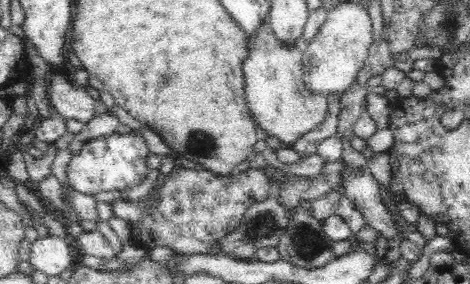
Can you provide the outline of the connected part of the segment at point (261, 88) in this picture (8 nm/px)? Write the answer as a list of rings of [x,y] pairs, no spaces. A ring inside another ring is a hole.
[[[263,22],[257,37],[249,39],[249,53],[247,59],[243,61],[248,109],[263,133],[278,137],[283,145],[286,143],[292,146],[295,141],[317,128],[327,118],[329,109],[327,99],[309,93],[304,84],[303,47],[284,45],[275,36],[269,22]]]

